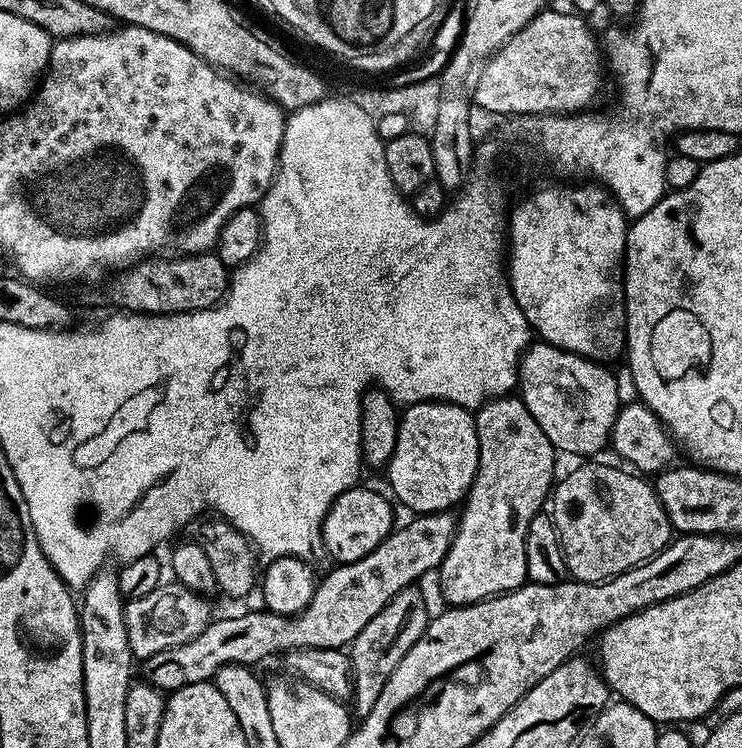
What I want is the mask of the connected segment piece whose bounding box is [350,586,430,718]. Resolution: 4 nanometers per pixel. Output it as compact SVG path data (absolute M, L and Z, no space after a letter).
M419 587L403 588L385 608L378 610L366 626L362 626L362 634L354 638L350 645L352 658L352 698L350 708L357 717L364 717L374 710L374 702L378 702L378 694L382 694L382 686L386 686L388 675L406 658L410 646L418 642L418 638L428 629L430 611Z

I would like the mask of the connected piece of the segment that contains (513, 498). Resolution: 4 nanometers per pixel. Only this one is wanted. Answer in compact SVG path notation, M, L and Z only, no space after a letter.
M519 395L497 396L481 404L475 409L474 419L480 447L478 470L463 501L464 513L459 513L456 536L450 542L450 550L438 569L440 592L452 606L476 604L490 596L502 596L505 592L522 587L528 580L526 530L532 519L541 515L543 508L540 507L543 504L545 507L549 499L554 487L552 475L556 472L558 457L557 449L553 448L550 438L546 438L542 426L534 422L534 414L530 414Z

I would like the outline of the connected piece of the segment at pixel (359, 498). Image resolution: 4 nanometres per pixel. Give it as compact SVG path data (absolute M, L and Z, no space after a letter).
M363 486L338 494L322 526L324 551L329 557L333 556L336 564L349 564L358 562L358 558L366 558L366 554L373 552L388 537L394 527L394 521L392 521L392 508L388 505L389 497L385 496Z

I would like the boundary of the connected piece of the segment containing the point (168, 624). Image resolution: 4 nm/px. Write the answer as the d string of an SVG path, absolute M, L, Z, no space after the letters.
M164 582L146 594L146 598L127 601L124 605L124 621L133 657L143 662L162 650L170 650L198 638L198 634L206 630L214 616L204 600L207 599L201 593L190 590L184 584Z

